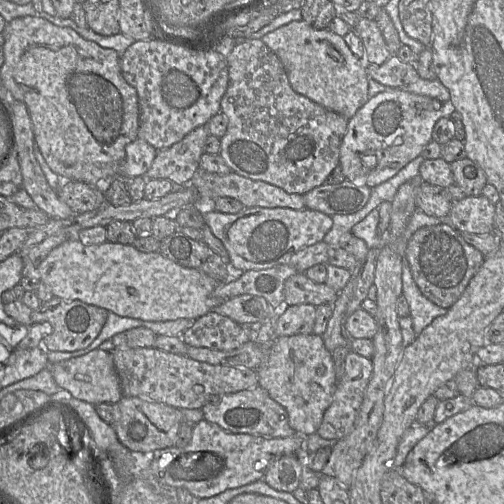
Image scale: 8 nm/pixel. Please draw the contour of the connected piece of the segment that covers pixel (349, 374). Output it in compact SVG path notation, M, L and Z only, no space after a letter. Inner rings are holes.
M353 351L347 353L344 374L336 383L332 402L316 432L319 436L339 440L352 431L372 372L371 359Z

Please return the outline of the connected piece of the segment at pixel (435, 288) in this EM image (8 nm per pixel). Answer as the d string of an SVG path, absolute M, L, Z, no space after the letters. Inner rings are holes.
M448 222L418 229L407 242L405 257L409 263L414 282L421 293L434 304L445 309L449 309L458 300L485 260L484 255L468 244L463 239L462 233Z

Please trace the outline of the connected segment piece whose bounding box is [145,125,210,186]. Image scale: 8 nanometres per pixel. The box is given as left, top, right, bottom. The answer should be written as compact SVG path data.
M208 125L200 126L169 148L159 150L145 178L168 179L173 184L188 186L200 171L200 158L209 135Z

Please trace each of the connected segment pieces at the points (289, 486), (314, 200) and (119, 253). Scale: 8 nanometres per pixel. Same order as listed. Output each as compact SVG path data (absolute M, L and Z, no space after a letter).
M301 455L282 456L269 465L263 480L278 491L292 493L300 487L301 472Z
M345 180L340 184L322 184L304 194L307 209L334 216L353 214L368 202L372 188Z
M68 239L47 255L34 276L50 289L54 297L66 301L80 300L120 317L143 321L161 322L181 318L196 320L224 302L213 296L218 282L203 271L181 266L159 251L143 253L133 245L107 241L100 245L85 246L77 239Z

